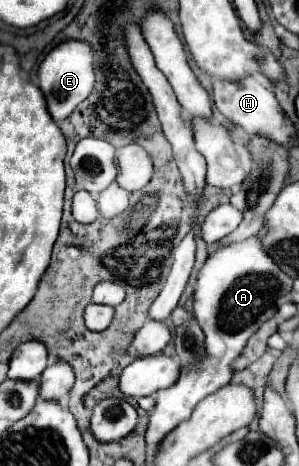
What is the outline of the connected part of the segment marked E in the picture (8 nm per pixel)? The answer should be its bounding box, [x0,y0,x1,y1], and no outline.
[37,40,95,122]

